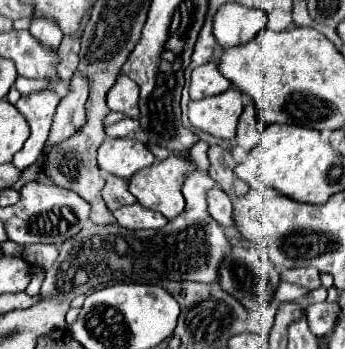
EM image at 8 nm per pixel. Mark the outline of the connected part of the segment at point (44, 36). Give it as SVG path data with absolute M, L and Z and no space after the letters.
M34 18L32 26L30 26L30 32L32 32L32 36L36 36L50 50L56 50L60 46L62 32L60 32L60 28L56 28L56 24L52 24L52 20Z

